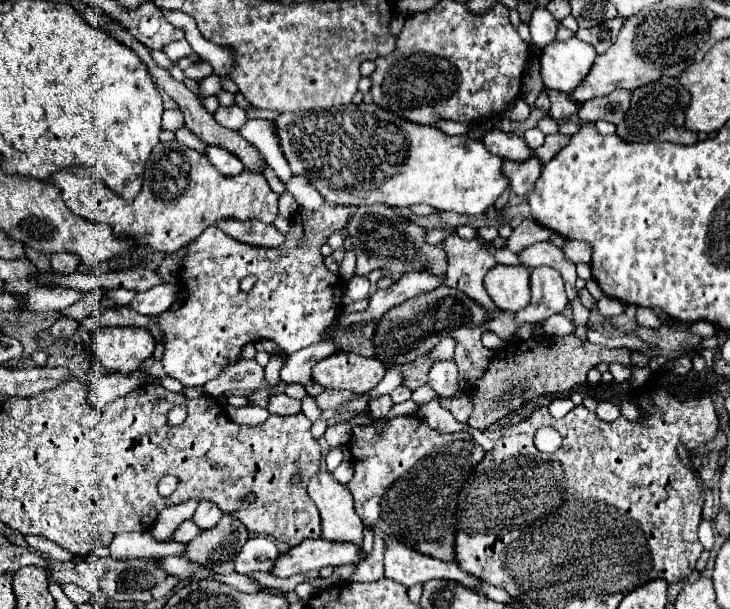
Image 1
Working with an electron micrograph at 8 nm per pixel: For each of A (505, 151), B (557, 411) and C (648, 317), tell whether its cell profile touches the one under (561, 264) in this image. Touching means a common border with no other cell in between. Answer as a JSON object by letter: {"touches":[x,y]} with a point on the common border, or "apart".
{"A":"apart","B":"apart","C":"apart"}

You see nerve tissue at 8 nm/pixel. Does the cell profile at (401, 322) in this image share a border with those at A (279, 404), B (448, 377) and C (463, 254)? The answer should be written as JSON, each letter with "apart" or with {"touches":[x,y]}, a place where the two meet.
{"A":"apart","B":{"touches":[458,377]},"C":{"touches":[473,300]}}

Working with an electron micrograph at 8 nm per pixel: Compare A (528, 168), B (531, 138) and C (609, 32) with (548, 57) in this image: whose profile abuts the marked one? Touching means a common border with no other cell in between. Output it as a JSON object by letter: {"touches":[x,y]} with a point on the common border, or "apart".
{"A":"apart","B":"apart","C":{"touches":[587,43]}}

